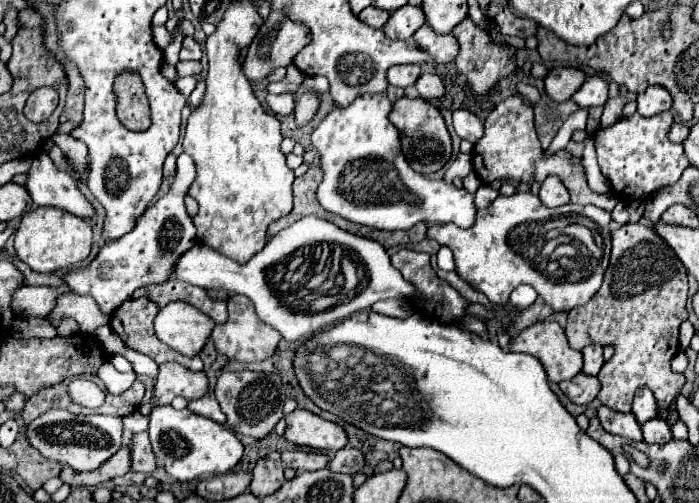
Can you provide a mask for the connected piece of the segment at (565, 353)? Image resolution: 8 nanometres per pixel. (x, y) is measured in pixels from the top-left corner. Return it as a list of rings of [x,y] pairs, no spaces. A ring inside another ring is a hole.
[[[544,320],[518,332],[508,350],[536,356],[552,382],[572,380],[582,370],[582,354],[568,346],[564,328],[554,320]]]

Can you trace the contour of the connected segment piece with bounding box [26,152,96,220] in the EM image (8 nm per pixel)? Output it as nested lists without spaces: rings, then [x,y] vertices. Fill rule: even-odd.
[[[46,152],[38,154],[28,172],[26,188],[36,206],[50,206],[66,210],[80,218],[94,218],[94,206],[78,190],[74,178],[68,172],[58,170]]]

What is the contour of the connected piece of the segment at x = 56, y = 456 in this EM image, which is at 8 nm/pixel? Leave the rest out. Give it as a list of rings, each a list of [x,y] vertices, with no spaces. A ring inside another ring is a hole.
[[[48,410],[26,428],[26,438],[48,460],[56,460],[78,472],[96,470],[122,446],[122,418],[104,414],[72,414],[66,410]]]

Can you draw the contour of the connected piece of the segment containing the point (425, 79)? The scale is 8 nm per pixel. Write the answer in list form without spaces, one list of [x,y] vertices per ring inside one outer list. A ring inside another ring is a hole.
[[[424,72],[418,80],[416,80],[416,90],[418,90],[418,94],[422,96],[422,98],[426,98],[426,100],[432,100],[432,98],[442,98],[444,96],[444,92],[446,92],[446,88],[444,88],[444,84],[442,84],[442,80],[440,80],[440,76],[438,74],[434,74],[434,72]]]

